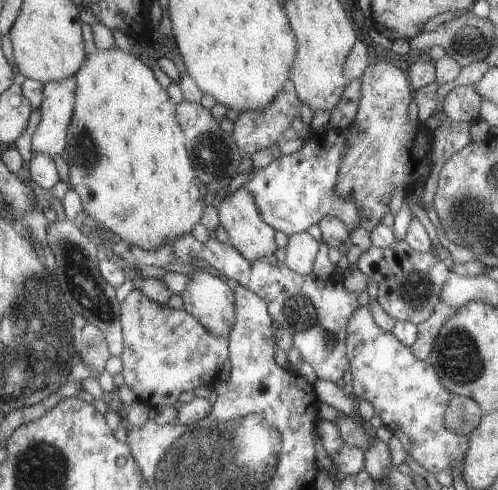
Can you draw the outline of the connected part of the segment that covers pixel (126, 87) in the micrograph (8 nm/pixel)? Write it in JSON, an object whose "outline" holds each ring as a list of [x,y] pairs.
{"outline":[[[113,46],[87,54],[76,76],[77,103],[65,152],[70,158],[70,188],[83,198],[84,215],[89,215],[107,234],[141,250],[158,250],[163,244],[190,234],[205,206],[206,184],[191,168],[173,102],[155,82],[151,70],[133,54]]]}

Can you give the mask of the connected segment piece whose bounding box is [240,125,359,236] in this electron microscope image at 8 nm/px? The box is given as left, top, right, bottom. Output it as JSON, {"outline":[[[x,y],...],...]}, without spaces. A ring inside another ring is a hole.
{"outline":[[[325,125],[320,132],[312,131],[303,139],[299,150],[287,156],[280,155],[259,170],[253,169],[240,188],[253,194],[261,219],[276,232],[287,236],[301,233],[317,225],[326,215],[341,220],[343,226],[352,231],[359,227],[359,208],[353,198],[345,198],[335,190],[336,174],[340,172],[341,154],[345,146],[347,140],[341,130]]]}

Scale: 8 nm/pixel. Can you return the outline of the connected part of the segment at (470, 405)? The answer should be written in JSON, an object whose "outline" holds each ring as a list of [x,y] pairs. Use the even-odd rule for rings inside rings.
{"outline":[[[452,394],[443,412],[443,426],[453,434],[468,436],[471,430],[477,428],[482,415],[473,400]]]}

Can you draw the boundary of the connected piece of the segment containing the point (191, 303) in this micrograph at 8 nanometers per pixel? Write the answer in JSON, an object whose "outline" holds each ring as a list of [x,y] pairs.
{"outline":[[[191,271],[187,276],[187,286],[178,293],[183,311],[197,318],[213,336],[227,338],[233,325],[233,290],[205,271]]]}

